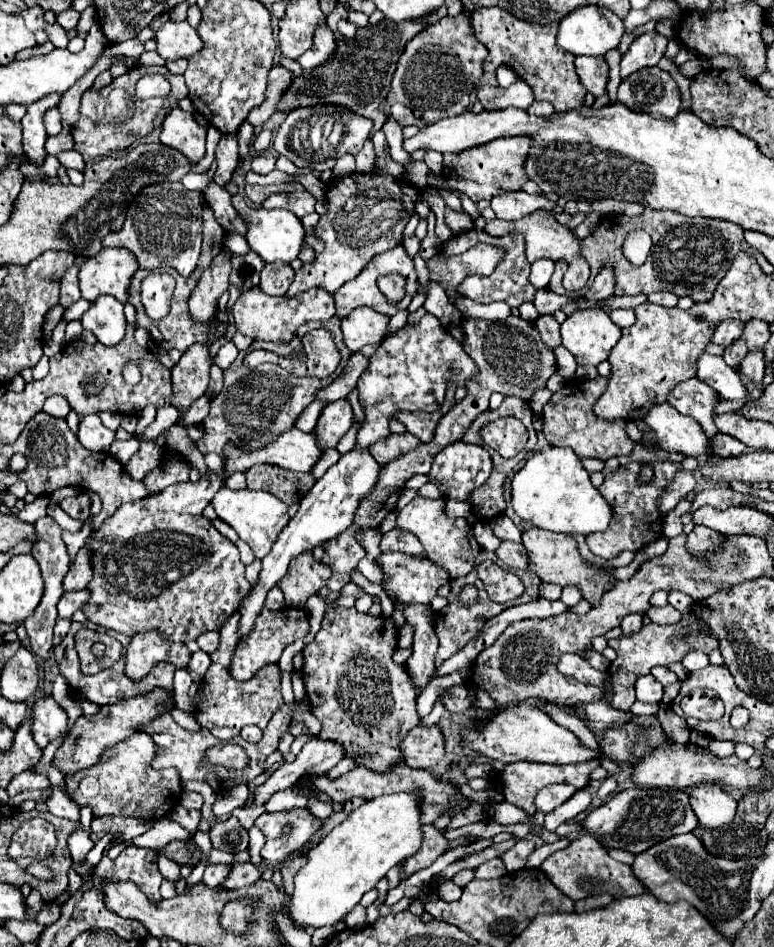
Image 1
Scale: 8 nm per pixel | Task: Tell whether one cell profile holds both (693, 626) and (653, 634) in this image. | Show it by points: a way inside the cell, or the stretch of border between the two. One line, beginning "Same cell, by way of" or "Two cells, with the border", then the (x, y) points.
Same cell, by way of (673, 630)

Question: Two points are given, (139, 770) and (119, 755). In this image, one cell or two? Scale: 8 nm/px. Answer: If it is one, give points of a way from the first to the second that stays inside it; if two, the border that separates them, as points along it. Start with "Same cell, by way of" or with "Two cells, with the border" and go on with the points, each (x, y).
Same cell, by way of (129, 761)

